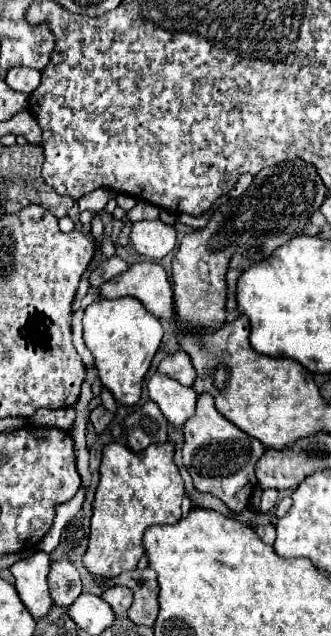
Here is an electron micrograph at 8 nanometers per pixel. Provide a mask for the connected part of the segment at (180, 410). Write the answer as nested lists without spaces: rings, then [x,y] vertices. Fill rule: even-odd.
[[[154,373],[154,377],[148,381],[148,393],[168,423],[176,429],[182,429],[184,423],[196,413],[198,395],[192,391],[192,387],[184,387],[166,375]]]

